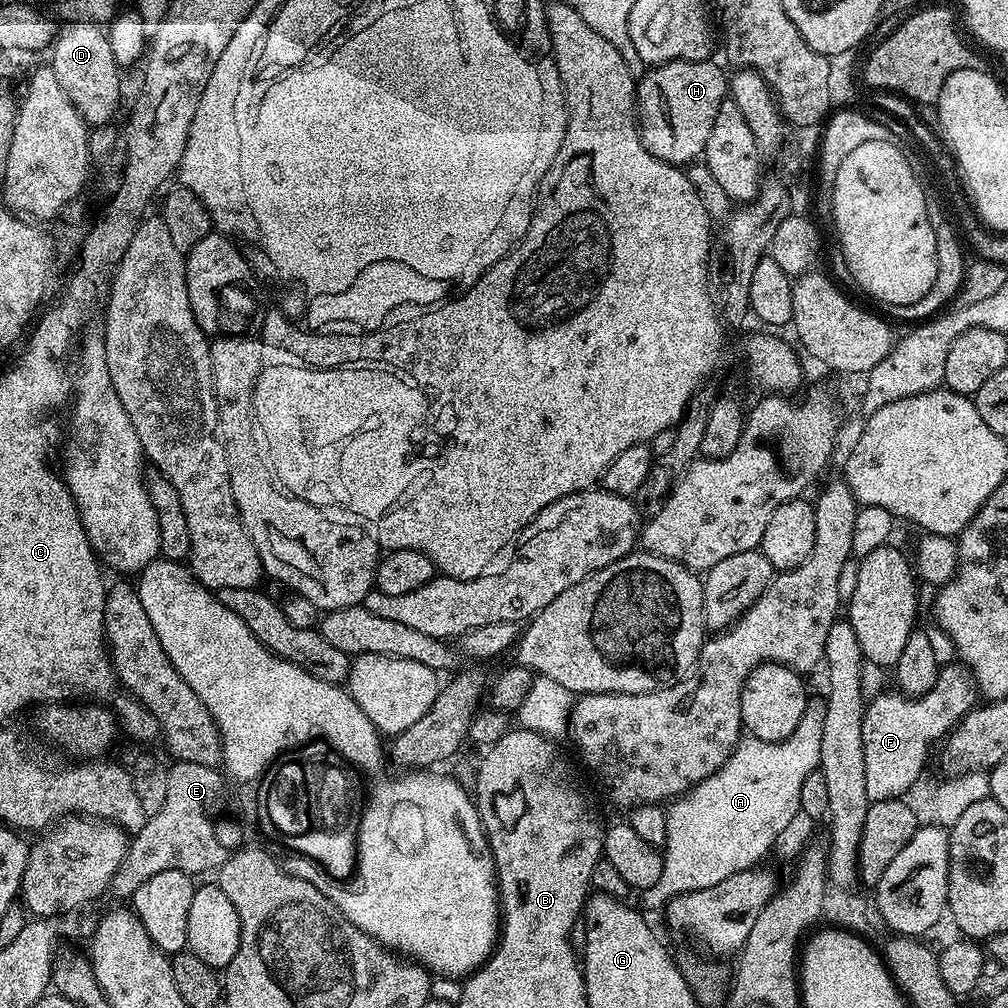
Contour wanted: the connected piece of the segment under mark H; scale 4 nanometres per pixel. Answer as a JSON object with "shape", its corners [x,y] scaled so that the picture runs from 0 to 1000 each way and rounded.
{"shape":[[[705,59],[665,61],[644,66],[631,84],[631,105],[635,136],[653,157],[662,163],[683,165],[698,154],[700,137],[708,126],[708,117],[723,94],[724,79]]]}

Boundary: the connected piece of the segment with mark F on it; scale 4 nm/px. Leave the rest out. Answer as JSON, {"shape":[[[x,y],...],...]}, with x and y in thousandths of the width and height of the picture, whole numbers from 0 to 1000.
{"shape":[[[951,657],[936,660],[931,677],[919,688],[902,692],[892,686],[884,686],[866,694],[864,691],[855,712],[855,748],[859,748],[862,795],[894,793],[897,785],[916,768],[925,737],[939,731],[970,694],[964,668]]]}

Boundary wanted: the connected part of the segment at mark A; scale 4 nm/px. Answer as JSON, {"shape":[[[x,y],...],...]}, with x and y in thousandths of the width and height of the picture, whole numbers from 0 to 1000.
{"shape":[[[807,693],[792,716],[792,724],[784,732],[773,736],[756,736],[752,732],[739,729],[724,752],[710,767],[696,776],[692,776],[677,790],[671,791],[661,802],[661,835],[657,842],[659,862],[657,871],[649,879],[638,882],[638,900],[658,902],[663,894],[676,885],[695,885],[712,875],[720,875],[728,867],[749,861],[758,848],[770,840],[772,827],[784,816],[784,812],[794,805],[796,776],[800,768],[811,765],[813,761],[815,744],[815,716],[819,713],[816,693]]]}

